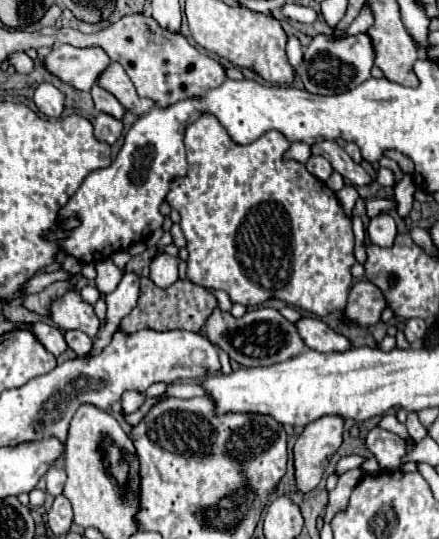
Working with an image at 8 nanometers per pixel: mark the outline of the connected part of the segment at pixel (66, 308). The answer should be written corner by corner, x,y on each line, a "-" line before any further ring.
75,290
67,292
61,300
53,304
51,316
61,330
77,328
85,334
97,334
101,328
101,320
93,312
93,306
87,304

